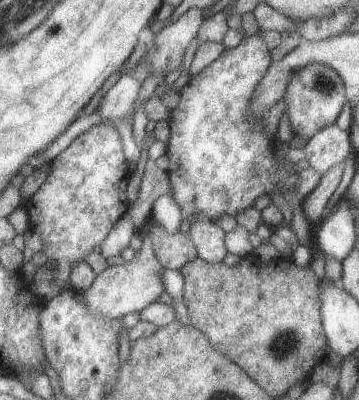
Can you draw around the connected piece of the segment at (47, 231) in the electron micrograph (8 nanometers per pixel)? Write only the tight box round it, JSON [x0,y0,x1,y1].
[26,121,131,290]

